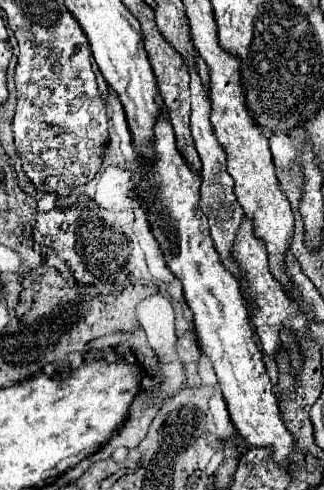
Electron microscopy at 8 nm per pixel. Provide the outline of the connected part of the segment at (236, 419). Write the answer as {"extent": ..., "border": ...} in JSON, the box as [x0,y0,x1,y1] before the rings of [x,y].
{"extent":[136,112,296,468],"border":[[[164,112],[158,114],[152,130],[154,158],[144,160],[136,156],[136,192],[140,206],[156,242],[160,244],[166,266],[182,282],[184,298],[194,312],[194,330],[200,348],[214,366],[218,384],[228,404],[230,420],[234,422],[238,434],[254,448],[274,450],[274,460],[284,464],[284,468],[290,468],[294,464],[292,454],[296,450],[296,438],[280,416],[278,400],[272,394],[272,384],[262,362],[262,352],[254,338],[254,330],[250,326],[250,316],[240,292],[240,284],[236,276],[222,264],[222,258],[216,252],[216,244],[210,236],[208,220],[198,208],[200,172],[192,170],[178,152],[172,124]]]}

